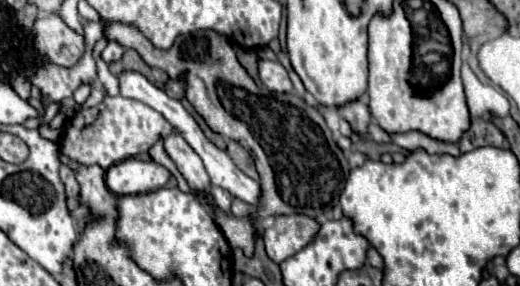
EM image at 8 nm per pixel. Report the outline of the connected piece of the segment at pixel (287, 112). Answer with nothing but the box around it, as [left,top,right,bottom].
[104,21,350,255]

